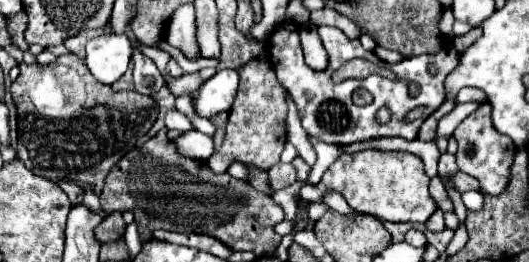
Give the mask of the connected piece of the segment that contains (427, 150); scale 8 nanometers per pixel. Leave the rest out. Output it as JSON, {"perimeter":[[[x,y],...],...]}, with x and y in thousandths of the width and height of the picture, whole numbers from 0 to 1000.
{"perimeter":[[[711,531],[711,561],[715,569],[741,569],[741,576],[775,576],[794,599],[802,622],[802,649],[809,676],[824,676],[828,668],[828,607],[832,607],[832,576],[824,561],[824,546],[798,546],[794,531],[786,538],[764,538],[764,531]]]}

